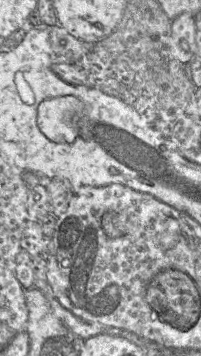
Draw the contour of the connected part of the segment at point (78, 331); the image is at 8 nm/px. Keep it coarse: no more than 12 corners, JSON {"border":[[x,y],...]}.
{"border":[[54,295],[47,298],[54,315],[71,336],[86,340],[98,334],[126,331],[90,324],[63,307]]}

